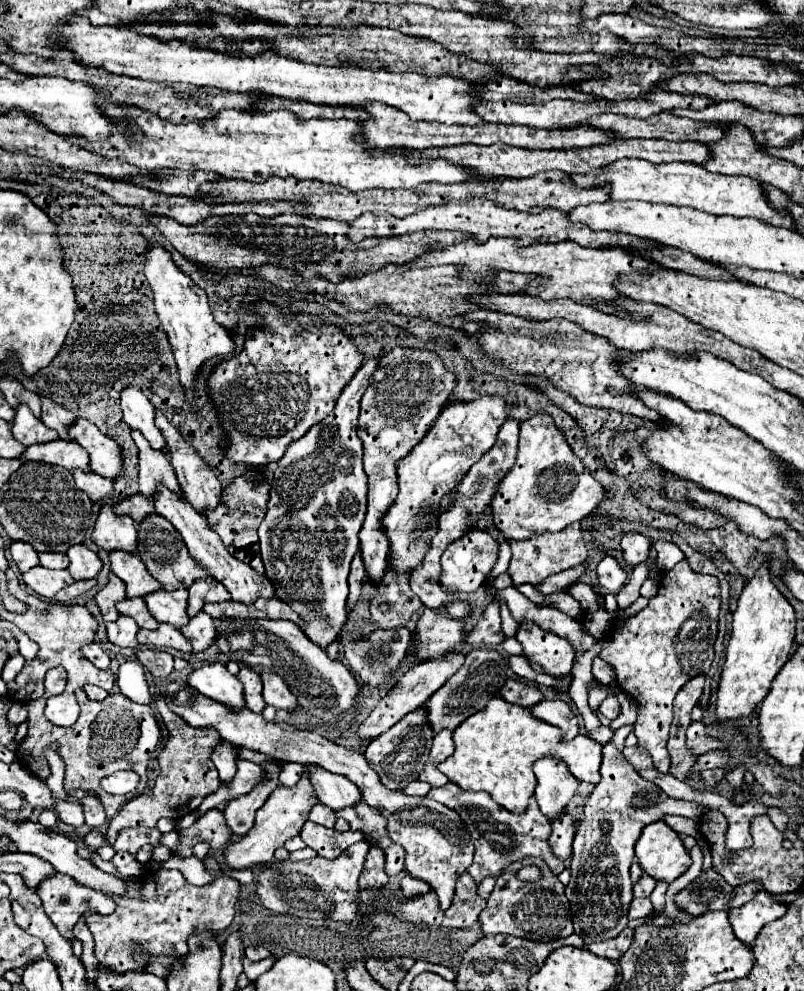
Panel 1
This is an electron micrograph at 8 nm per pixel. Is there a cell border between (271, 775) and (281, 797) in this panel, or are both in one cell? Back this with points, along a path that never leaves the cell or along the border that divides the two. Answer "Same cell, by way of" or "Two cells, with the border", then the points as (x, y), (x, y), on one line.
Two cells, with the border (242, 837), (254, 826), (256, 812), (264, 805), (268, 796), (281, 785)

